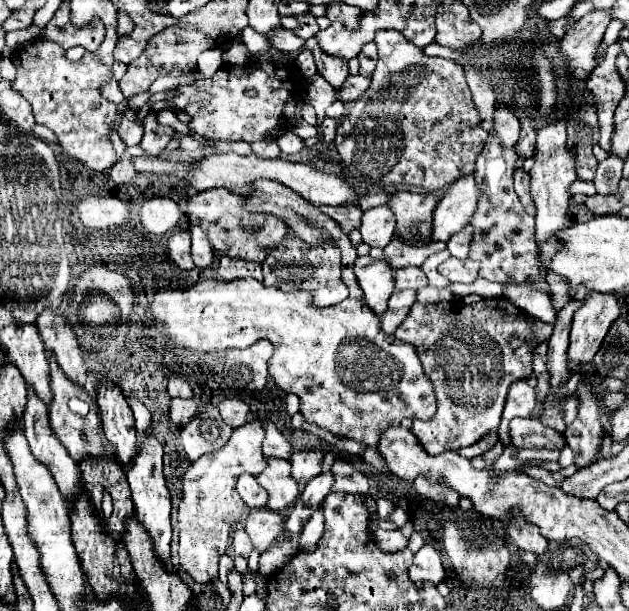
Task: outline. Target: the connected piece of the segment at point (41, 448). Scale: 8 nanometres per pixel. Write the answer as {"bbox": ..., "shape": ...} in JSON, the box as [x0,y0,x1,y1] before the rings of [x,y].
{"bbox":[23,387,81,503],"shape":[[[29,387],[29,395],[27,395],[27,405],[23,411],[23,427],[25,427],[25,437],[29,441],[29,447],[35,455],[37,461],[41,461],[55,477],[59,491],[65,495],[65,499],[71,503],[73,493],[77,493],[77,489],[81,489],[81,475],[77,469],[77,463],[71,459],[71,455],[67,453],[65,445],[61,445],[61,441],[57,439],[57,435],[53,433],[51,425],[49,425],[49,409],[47,405],[33,393],[33,389]]]}

